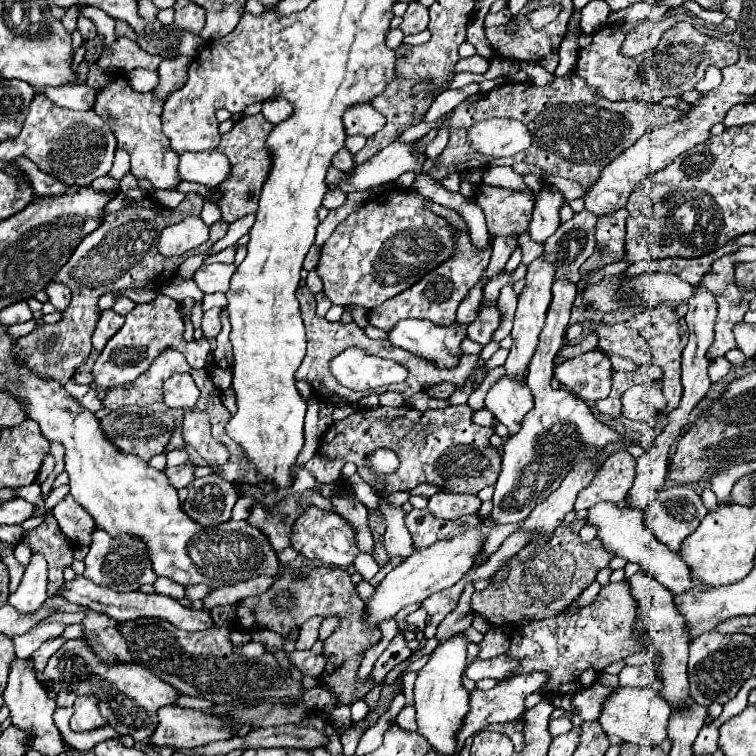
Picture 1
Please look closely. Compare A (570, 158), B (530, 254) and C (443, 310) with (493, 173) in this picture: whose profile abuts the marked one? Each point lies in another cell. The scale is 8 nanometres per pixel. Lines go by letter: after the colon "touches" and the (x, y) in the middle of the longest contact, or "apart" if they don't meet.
A: touches (498, 166)
B: apart
C: apart

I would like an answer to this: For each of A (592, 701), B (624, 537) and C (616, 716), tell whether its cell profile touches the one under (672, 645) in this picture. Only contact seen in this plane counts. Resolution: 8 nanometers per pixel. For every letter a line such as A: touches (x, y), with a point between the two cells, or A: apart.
A: apart
B: touches (665, 587)
C: touches (663, 698)

